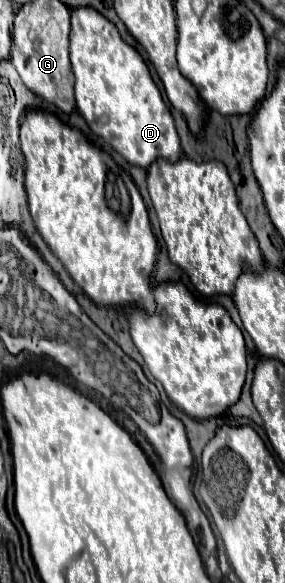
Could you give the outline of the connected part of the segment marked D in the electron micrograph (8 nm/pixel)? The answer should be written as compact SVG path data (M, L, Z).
M98 16L96 22L90 18L86 28L76 22L74 32L80 32L72 36L70 52L75 77L75 101L90 130L104 138L134 166L148 168L148 164L158 158L176 162L182 156L182 148L174 118L164 104L164 98L156 88L142 56L122 40L116 26L106 22L106 18L104 22L100 22Z

